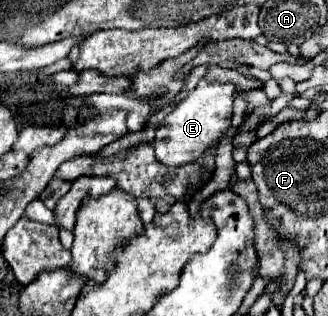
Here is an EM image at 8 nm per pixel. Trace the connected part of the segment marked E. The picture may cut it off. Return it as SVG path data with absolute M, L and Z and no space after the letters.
M202 78L198 86L188 92L188 96L178 102L172 112L158 124L156 128L156 158L166 166L184 166L188 162L196 162L208 144L216 144L232 122L232 100L234 100L234 84L232 82L212 82Z

